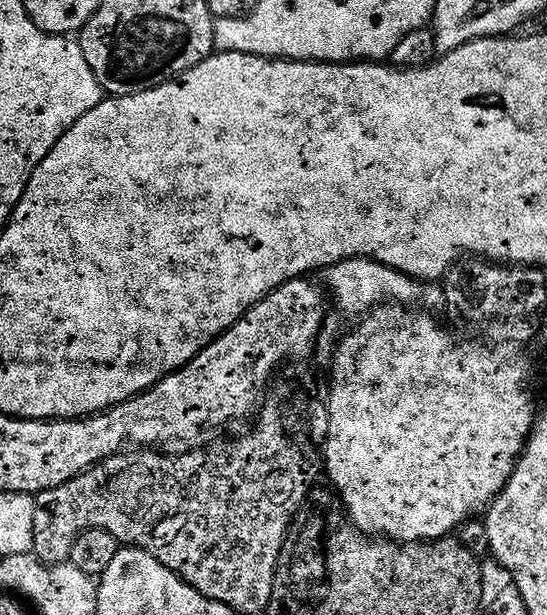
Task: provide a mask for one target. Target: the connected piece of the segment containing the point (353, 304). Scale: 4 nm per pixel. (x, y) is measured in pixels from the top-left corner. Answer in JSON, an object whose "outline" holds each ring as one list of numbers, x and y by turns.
{"outline":[[354,257,352,260,342,260,325,270,322,279,332,287,332,291,337,294,338,302,341,302,339,314,333,313,328,322,322,325,319,338,321,343,325,345,323,357,329,366,333,364,335,351,338,350,338,344,344,335,342,320,347,317,352,319,351,321,359,320,370,313,371,310,391,301,405,305,421,305,420,303,424,303,431,305,431,307,426,306,431,310,438,308,440,311,445,310,447,305,445,286,441,282,416,280,402,272,396,272,387,267,386,264,381,264,370,257]]}

